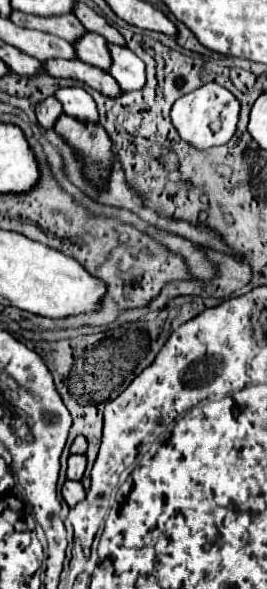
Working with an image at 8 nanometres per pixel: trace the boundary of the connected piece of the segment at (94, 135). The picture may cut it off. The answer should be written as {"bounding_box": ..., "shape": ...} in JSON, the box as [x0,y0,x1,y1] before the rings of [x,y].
{"bounding_box":[54,114,112,184],"shape":[[[60,114],[54,130],[86,160],[84,176],[98,184],[108,178],[108,168],[112,164],[112,142],[100,122],[76,122],[76,118],[68,118],[68,114]]]}

